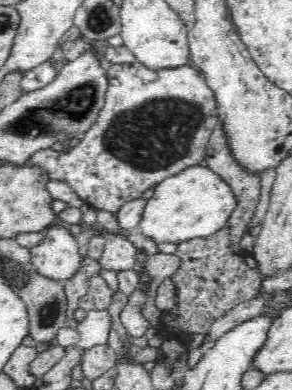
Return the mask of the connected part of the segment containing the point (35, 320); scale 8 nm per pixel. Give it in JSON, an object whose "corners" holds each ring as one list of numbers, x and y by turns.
{"corners":[[35,272,17,297,26,308,28,343,48,342,67,323,67,299,62,282,47,280]]}

